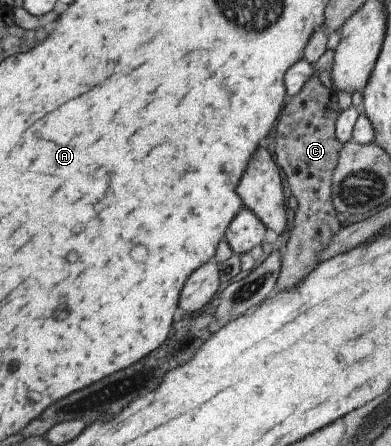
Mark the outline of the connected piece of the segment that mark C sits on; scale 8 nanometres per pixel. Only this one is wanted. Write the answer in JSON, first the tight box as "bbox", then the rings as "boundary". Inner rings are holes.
{"bbox":[273,68,341,291],"boundary":[[[313,68],[305,83],[291,101],[279,110],[275,120],[273,153],[276,165],[283,171],[290,193],[295,197],[297,207],[293,215],[293,226],[285,244],[285,253],[280,261],[275,291],[293,289],[303,277],[313,271],[319,263],[318,256],[330,244],[331,238],[341,229],[337,211],[331,201],[332,171],[337,163],[341,144],[334,134],[334,123],[340,114],[336,93],[325,88],[317,79]]]}

